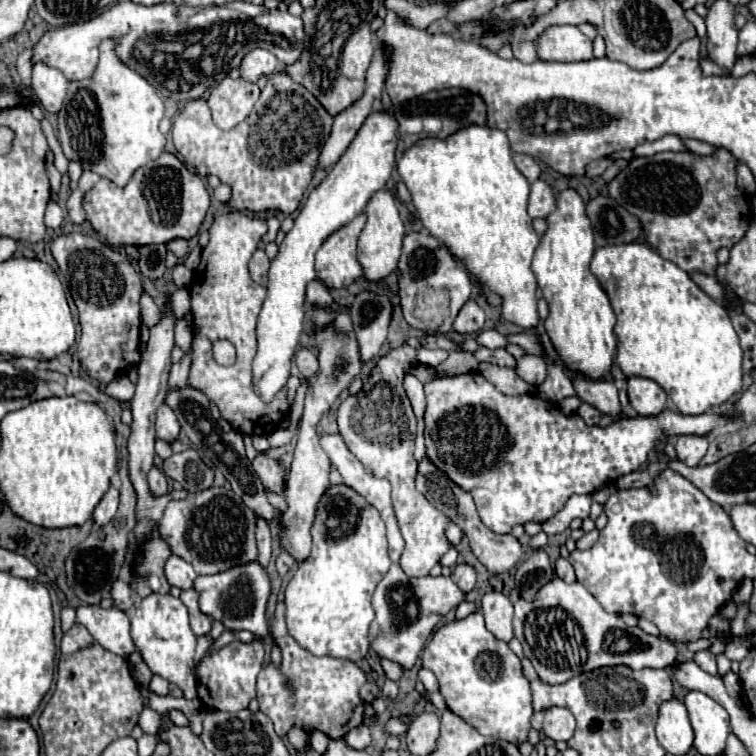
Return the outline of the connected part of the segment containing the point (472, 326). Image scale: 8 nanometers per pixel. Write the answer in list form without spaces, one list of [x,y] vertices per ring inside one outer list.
[[[469,300],[457,314],[453,330],[457,330],[459,334],[477,334],[479,330],[483,330],[483,324],[485,324],[483,308],[475,300]]]

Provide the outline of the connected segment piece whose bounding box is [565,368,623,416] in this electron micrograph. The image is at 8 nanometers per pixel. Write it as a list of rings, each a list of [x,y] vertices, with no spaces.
[[[565,368],[565,372],[573,380],[575,392],[577,392],[577,396],[583,402],[595,406],[601,414],[619,416],[623,412],[623,408],[619,404],[619,398],[617,398],[617,388],[615,388],[613,380],[607,380],[607,382],[591,382],[591,380],[581,378],[581,376],[575,376],[567,368]]]

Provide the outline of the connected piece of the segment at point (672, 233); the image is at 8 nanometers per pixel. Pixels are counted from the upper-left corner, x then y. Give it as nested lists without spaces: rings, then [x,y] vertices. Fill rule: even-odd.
[[[717,148],[709,156],[683,150],[633,158],[609,182],[609,196],[643,222],[647,244],[665,260],[675,262],[685,272],[699,270],[713,276],[717,250],[735,246],[751,222],[751,208],[735,182],[737,162],[725,148]]]

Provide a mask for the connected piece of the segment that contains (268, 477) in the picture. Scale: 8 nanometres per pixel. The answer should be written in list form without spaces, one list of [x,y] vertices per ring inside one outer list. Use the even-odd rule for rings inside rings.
[[[255,458],[253,460],[253,470],[257,472],[257,476],[261,478],[263,486],[281,494],[283,488],[285,488],[285,482],[287,482],[287,472],[285,468],[275,462],[275,460],[259,460]]]

